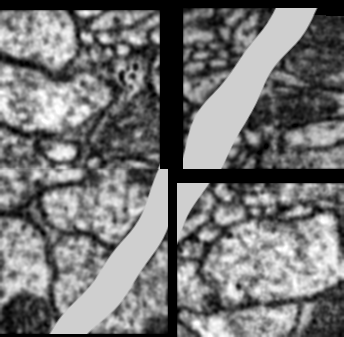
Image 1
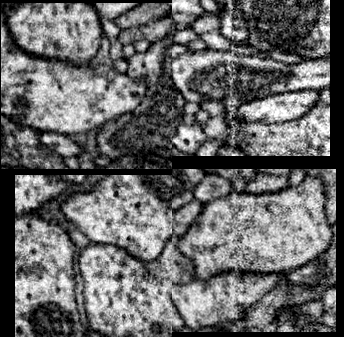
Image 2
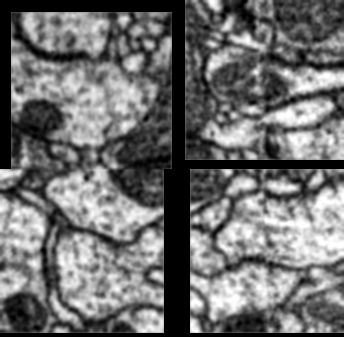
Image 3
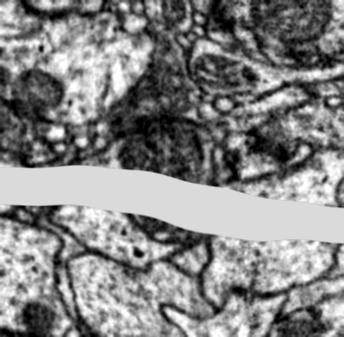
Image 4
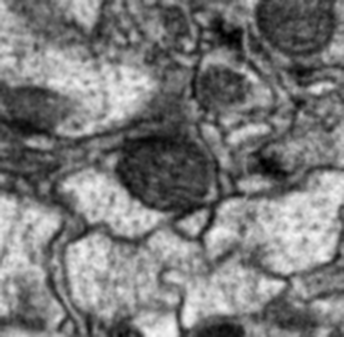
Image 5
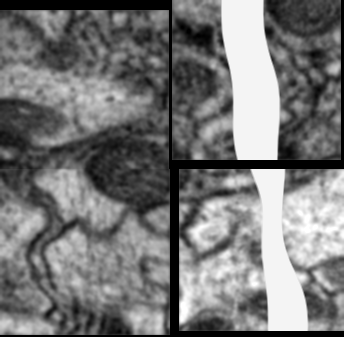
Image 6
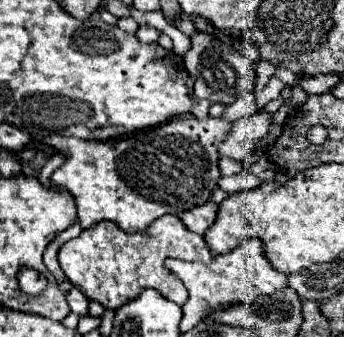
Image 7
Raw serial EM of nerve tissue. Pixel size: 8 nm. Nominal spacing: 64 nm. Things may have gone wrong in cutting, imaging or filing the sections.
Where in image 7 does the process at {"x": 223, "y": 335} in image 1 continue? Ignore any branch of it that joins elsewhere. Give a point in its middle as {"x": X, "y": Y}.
{"x": 240, "y": 275}

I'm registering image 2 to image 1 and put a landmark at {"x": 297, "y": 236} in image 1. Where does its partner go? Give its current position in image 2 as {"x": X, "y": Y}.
{"x": 277, "y": 209}

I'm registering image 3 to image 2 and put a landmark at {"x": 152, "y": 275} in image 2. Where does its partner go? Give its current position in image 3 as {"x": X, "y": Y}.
{"x": 125, "y": 260}

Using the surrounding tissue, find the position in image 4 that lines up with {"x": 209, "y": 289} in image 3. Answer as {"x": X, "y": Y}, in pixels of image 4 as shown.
{"x": 194, "y": 336}

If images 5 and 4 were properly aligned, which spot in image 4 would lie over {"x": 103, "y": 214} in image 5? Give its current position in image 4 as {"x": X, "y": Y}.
{"x": 105, "y": 238}

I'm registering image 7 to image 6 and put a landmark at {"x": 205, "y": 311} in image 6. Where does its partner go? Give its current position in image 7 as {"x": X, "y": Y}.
{"x": 213, "y": 316}

